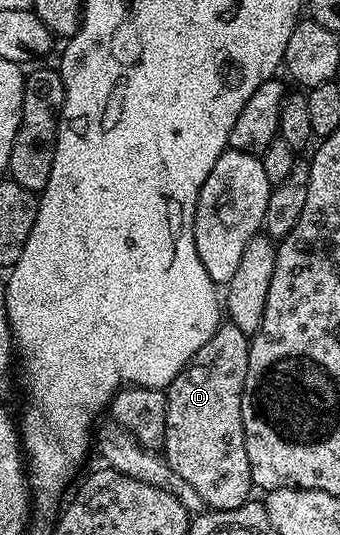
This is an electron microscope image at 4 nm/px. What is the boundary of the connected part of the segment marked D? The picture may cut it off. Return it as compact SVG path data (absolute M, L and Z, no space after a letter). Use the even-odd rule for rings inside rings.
M233 325L219 326L217 333L190 359L190 365L183 369L165 388L166 393L166 428L161 450L164 452L166 464L196 493L200 493L203 504L215 512L226 513L242 507L252 492L250 466L246 452L244 437L244 421L242 420L242 394L244 393L244 377L248 377L248 353L250 339Z

